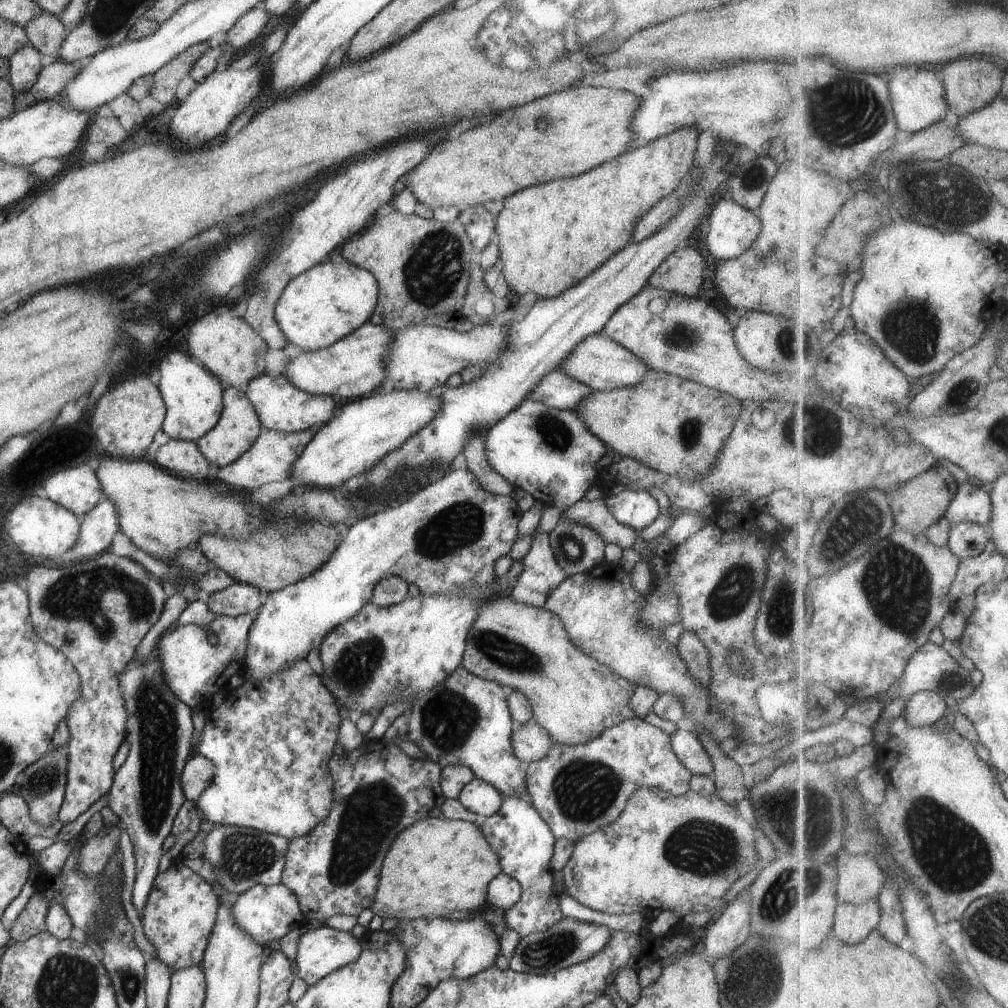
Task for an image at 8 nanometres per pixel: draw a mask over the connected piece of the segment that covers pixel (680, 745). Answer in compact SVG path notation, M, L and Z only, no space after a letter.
M677 729L671 735L671 746L678 758L690 774L700 774L710 778L714 774L714 768L708 752L704 750L699 736L689 729Z

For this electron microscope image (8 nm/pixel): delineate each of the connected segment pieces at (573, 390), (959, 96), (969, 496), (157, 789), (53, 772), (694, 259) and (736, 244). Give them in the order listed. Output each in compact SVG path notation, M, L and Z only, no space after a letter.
M554 369L542 377L542 382L538 384L538 388L532 394L528 394L528 399L534 400L534 402L544 402L549 408L560 411L573 411L592 392L590 386Z
M981 56L965 57L964 60L950 62L944 68L945 84L948 88L948 100L951 111L958 117L970 116L970 114L983 110L992 105L996 98L1001 97L1005 84L1006 74L1000 66L994 64L993 58Z
M966 482L960 484L959 494L952 502L947 518L950 524L966 522L985 526L992 523L994 514L992 493Z
M156 648L146 660L134 656L118 674L118 680L124 696L124 708L128 712L125 739L128 752L126 761L115 770L112 787L106 796L100 798L76 820L64 824L55 838L32 836L25 844L31 852L39 852L58 842L74 839L82 835L85 824L94 813L101 812L104 806L108 806L120 818L134 845L136 880L132 890L132 904L140 913L146 906L148 894L152 892L154 880L159 874L160 859L164 856L163 842L170 835L174 818L180 810L180 804L185 800L180 774L188 758L194 755L194 728L191 709L172 693L164 680L164 670L161 670Z
M58 749L50 750L40 760L33 762L24 770L26 779L15 788L17 794L26 799L29 816L38 824L48 827L54 821L58 820L59 810L65 797L65 786L67 783L67 755L66 751Z
M686 246L672 252L654 270L647 285L672 294L694 298L699 297L706 262L696 248Z
M721 198L710 212L709 220L706 247L719 263L739 258L753 247L762 231L757 212Z

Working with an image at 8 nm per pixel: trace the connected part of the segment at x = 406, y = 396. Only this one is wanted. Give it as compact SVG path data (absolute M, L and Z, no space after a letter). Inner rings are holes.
M383 389L378 396L362 398L362 400L350 402L342 406L342 412L332 418L325 426L317 429L312 436L312 440L306 444L306 447L298 458L292 462L290 470L290 479L304 481L304 485L318 490L333 490L341 486L347 480L351 481L353 477L363 475L368 472L376 462L380 462L386 454L400 448L412 434L422 430L440 410L440 398L432 392L422 392L422 390L400 390L398 392L389 389Z

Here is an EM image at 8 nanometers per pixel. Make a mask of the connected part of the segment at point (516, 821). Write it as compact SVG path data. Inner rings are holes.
M501 795L500 810L489 818L481 818L477 825L484 834L488 846L496 852L502 873L514 878L520 884L522 892L520 900L502 914L505 916L507 928L516 930L522 938L532 932L544 932L563 918L558 906L559 898L552 890L554 872L550 868L556 838L552 836L548 824L540 817L527 796Z

